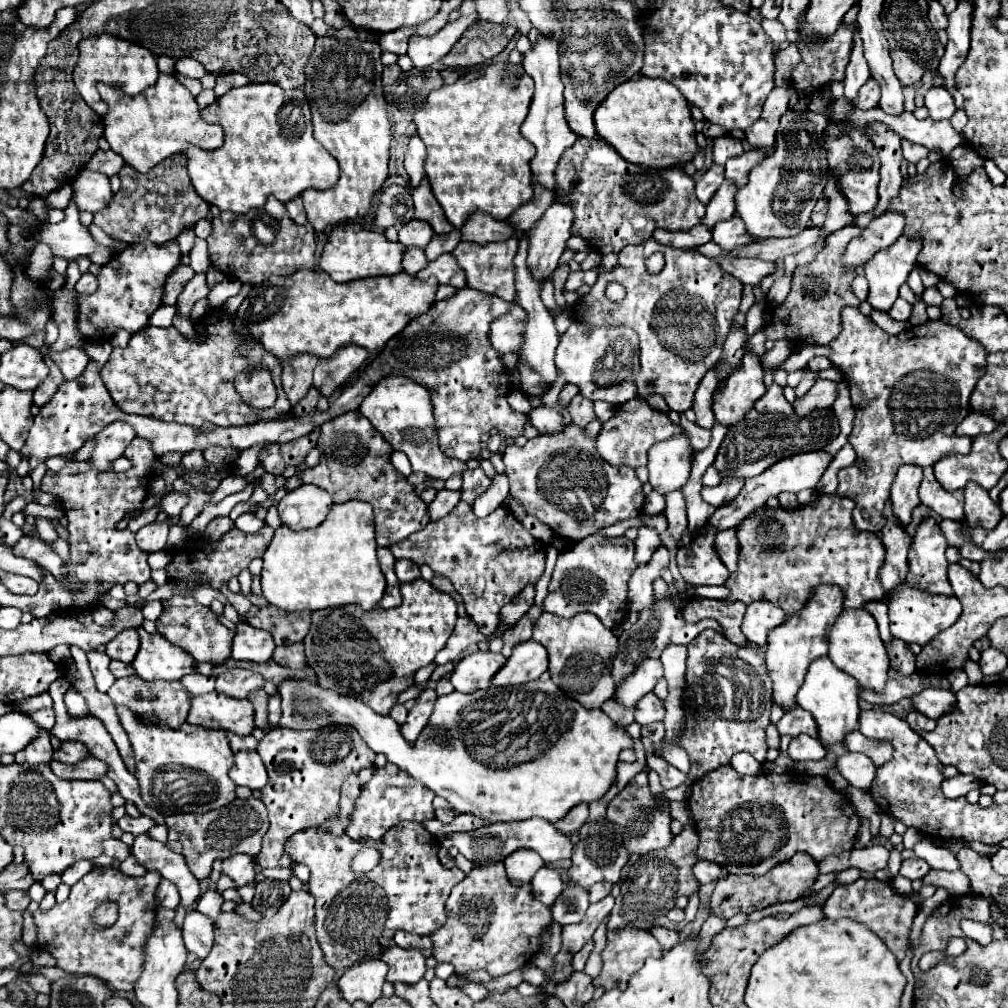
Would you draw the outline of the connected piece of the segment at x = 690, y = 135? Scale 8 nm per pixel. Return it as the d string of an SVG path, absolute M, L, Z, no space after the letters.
M638 76L618 84L594 110L594 124L596 132L614 146L624 160L634 164L650 168L684 166L698 150L690 106L678 88L662 78Z

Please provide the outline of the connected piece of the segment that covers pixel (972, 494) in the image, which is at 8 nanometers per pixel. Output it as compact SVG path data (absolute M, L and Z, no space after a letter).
M968 482L964 488L964 496L966 496L964 520L970 526L982 526L986 530L992 530L1002 520L1002 512L998 504L978 484Z

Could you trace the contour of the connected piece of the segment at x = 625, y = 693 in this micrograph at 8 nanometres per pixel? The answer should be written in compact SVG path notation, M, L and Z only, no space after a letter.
M646 658L640 666L638 672L634 672L634 676L628 676L622 682L622 688L616 688L614 698L620 700L626 706L634 706L644 694L652 692L656 682L664 676L664 668L660 660L654 658Z

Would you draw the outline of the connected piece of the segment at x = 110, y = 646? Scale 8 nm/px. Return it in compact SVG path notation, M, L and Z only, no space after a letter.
M130 628L130 630L120 632L116 638L112 638L106 644L106 654L112 660L120 660L124 664L130 664L130 660L134 660L136 652L138 652L138 644L140 644L140 638L138 638L136 630Z

